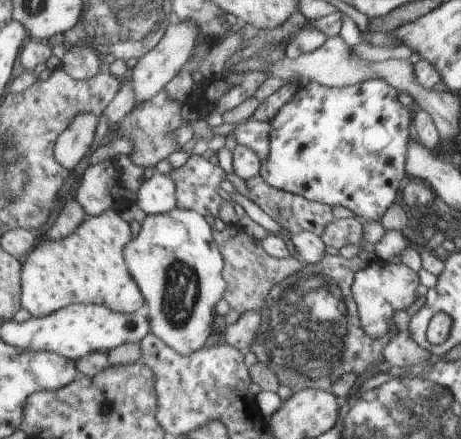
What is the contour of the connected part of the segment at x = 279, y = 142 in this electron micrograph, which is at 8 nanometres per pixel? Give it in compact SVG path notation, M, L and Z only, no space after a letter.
M373 78L373 80L365 80L365 82L343 88L327 87L311 81L304 85L301 90L297 90L295 96L269 122L271 122L269 158L263 164L260 164L260 175L273 188L295 193L297 196L304 196L309 200L321 202L332 208L343 206L343 208L351 210L355 214L355 218L359 218L362 222L365 222L365 220L381 220L383 214L386 214L385 210L389 210L389 206L395 202L397 192L401 188L401 180L405 176L405 158L409 158L407 144L410 144L409 126L412 126L412 124L411 114L399 102L398 90L387 84L385 80Z

